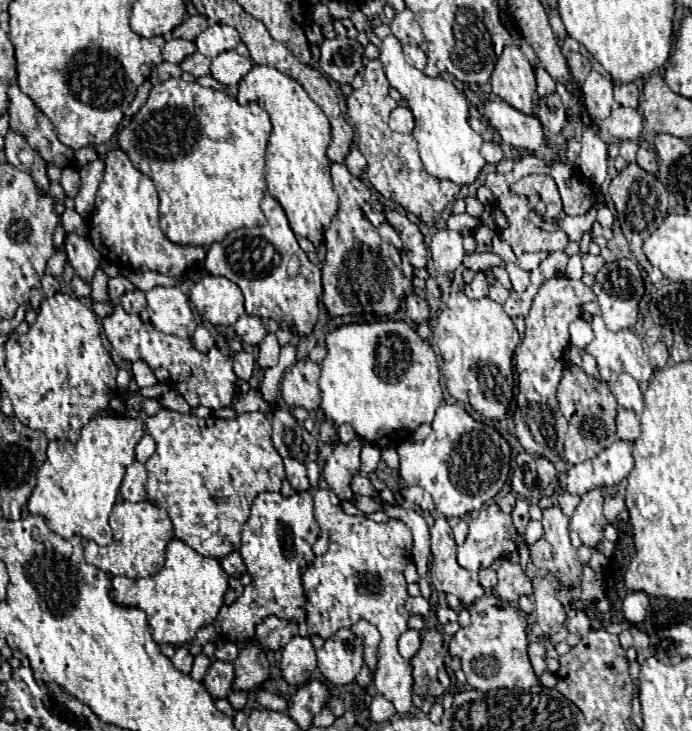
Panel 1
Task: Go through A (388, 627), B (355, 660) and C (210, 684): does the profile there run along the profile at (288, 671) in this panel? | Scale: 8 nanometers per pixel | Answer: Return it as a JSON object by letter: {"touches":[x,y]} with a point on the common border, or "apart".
{"A":{"touches":[304,636]},"B":{"touches":[316,658]},"C":"apart"}

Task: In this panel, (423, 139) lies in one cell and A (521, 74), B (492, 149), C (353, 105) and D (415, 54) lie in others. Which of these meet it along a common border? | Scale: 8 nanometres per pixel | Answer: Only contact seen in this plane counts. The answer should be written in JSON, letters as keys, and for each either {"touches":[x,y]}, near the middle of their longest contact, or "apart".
{"A":"apart","B":{"touches":[482,155]},"C":{"touches":[426,169]},"D":{"touches":[407,60]}}

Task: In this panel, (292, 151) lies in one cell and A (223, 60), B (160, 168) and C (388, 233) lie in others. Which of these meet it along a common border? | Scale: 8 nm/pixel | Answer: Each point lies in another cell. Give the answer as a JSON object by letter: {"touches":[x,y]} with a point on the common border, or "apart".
{"A":{"touches":[244,75]},"B":{"touches":[268,135]},"C":"apart"}

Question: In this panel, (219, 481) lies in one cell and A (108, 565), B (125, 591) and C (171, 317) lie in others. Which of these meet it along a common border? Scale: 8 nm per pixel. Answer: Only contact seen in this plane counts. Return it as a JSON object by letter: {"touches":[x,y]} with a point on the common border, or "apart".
{"A":{"touches":[166,512]},"B":{"touches":[196,550]},"C":"apart"}

